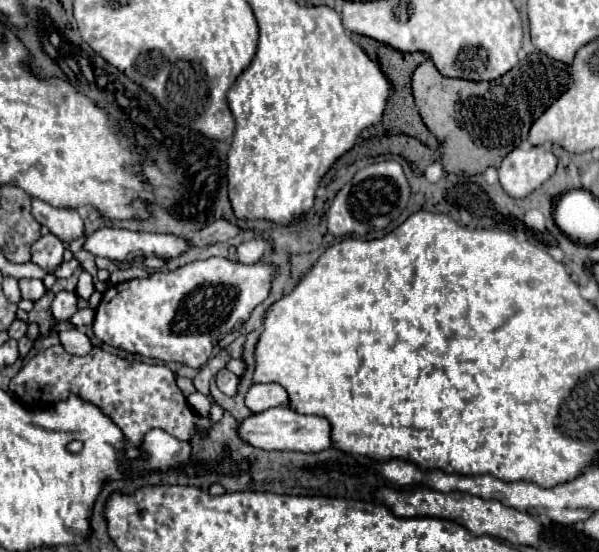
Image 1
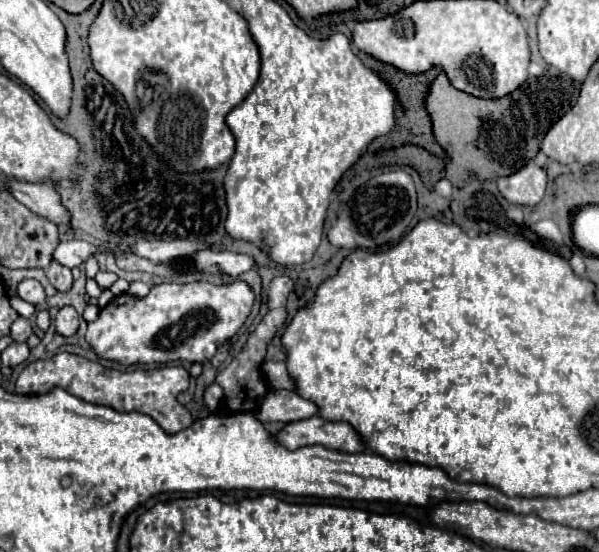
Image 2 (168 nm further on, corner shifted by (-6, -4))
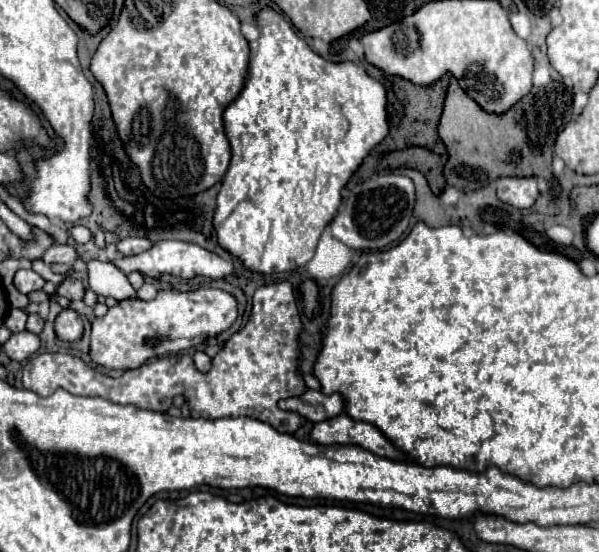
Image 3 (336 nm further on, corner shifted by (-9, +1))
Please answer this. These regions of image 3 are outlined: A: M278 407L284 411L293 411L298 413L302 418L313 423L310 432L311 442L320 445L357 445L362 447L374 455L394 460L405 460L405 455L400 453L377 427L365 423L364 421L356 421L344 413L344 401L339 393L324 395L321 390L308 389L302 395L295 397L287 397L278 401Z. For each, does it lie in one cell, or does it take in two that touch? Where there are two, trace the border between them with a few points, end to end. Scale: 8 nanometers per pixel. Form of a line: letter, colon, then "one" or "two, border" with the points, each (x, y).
A: two, border (343, 412), (328, 418), (313, 423)

